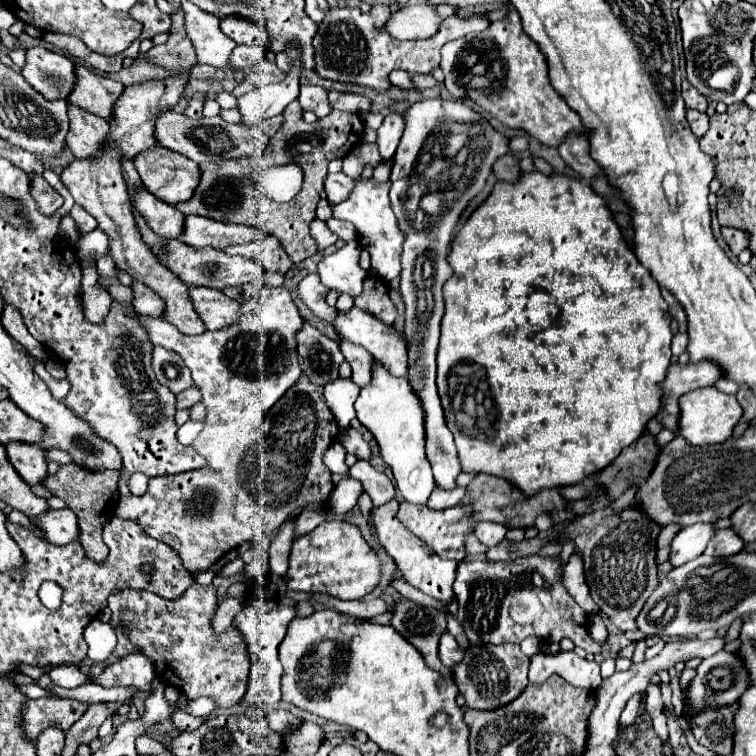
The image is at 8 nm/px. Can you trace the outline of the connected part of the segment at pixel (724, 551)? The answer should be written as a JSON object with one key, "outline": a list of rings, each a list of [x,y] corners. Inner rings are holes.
{"outline":[[[732,528],[716,530],[716,536],[712,536],[712,542],[708,542],[708,548],[704,550],[704,554],[706,556],[732,556],[732,554],[738,554],[742,546],[744,542]]]}

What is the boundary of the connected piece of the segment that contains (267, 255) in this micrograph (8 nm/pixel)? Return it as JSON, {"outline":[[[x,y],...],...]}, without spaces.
{"outline":[[[264,236],[260,240],[252,240],[248,244],[232,244],[224,248],[226,254],[238,254],[244,258],[252,258],[258,264],[264,266],[266,272],[280,272],[284,274],[286,270],[292,268],[292,260],[286,256],[282,244],[274,236]]]}

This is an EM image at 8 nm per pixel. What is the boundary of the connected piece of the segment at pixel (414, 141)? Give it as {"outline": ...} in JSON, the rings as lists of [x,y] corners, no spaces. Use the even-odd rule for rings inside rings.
{"outline":[[[420,100],[406,112],[406,130],[398,144],[398,152],[392,158],[392,174],[390,174],[390,204],[398,218],[400,230],[404,232],[404,248],[402,248],[402,272],[400,272],[400,294],[406,304],[406,320],[404,320],[404,338],[408,348],[408,384],[412,384],[412,390],[416,396],[420,396],[420,404],[424,408],[424,432],[426,432],[426,456],[432,466],[434,482],[442,490],[454,490],[456,478],[462,474],[460,470],[460,458],[454,446],[452,432],[446,426],[444,410],[440,404],[438,388],[436,388],[436,348],[438,348],[438,336],[440,336],[440,320],[444,314],[444,300],[442,300],[442,284],[452,276],[452,268],[446,262],[446,252],[452,242],[452,230],[458,222],[460,212],[466,208],[466,204],[482,190],[486,178],[490,176],[492,164],[496,158],[504,156],[508,152],[508,138],[496,132],[490,124],[480,124],[482,116],[476,114],[470,106],[466,106],[460,100]],[[412,182],[422,182],[424,194],[420,198],[420,210],[424,212],[422,222],[412,222],[410,214],[404,210],[404,200],[408,186]],[[416,224],[422,224],[422,230],[416,230]]]}

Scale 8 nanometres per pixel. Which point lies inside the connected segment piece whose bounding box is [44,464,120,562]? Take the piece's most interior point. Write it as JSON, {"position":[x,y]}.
{"position":[92,495]}

